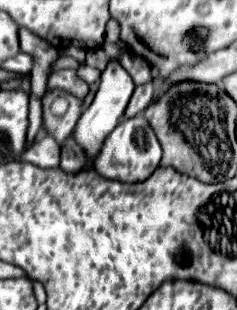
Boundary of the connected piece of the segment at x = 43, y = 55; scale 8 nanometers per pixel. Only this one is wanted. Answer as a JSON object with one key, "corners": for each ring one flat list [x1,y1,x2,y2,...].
{"corners":[[20,29,20,47,32,57,32,93,30,93,30,127,28,133,36,135,42,127,42,105,40,99,46,91,46,83,52,71,52,65,60,57,60,51,54,45,44,43,44,39,34,37,28,29]]}

